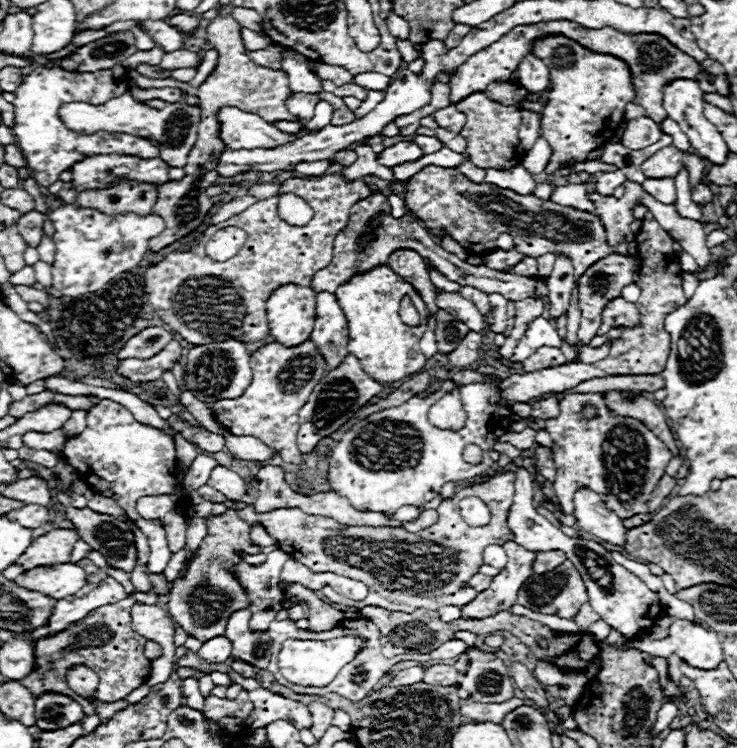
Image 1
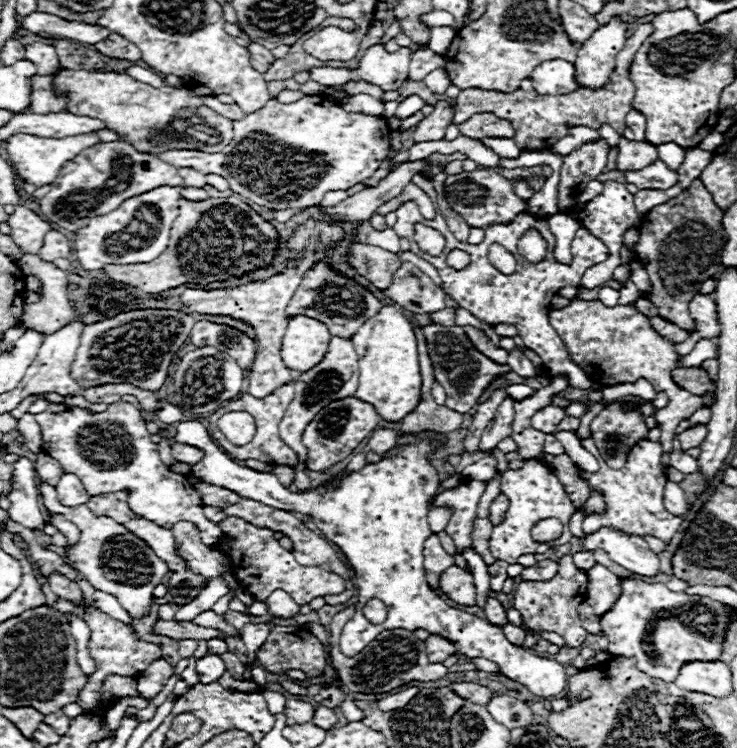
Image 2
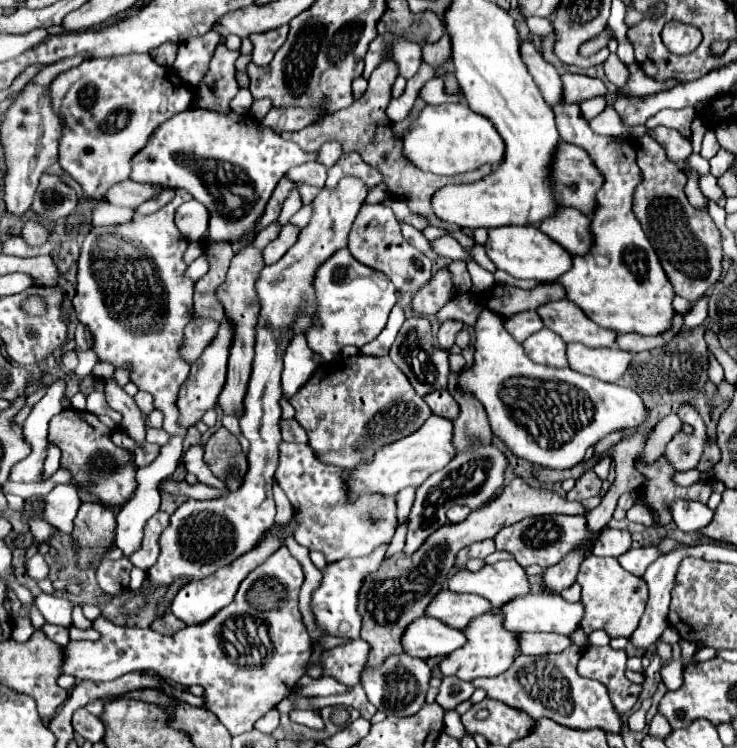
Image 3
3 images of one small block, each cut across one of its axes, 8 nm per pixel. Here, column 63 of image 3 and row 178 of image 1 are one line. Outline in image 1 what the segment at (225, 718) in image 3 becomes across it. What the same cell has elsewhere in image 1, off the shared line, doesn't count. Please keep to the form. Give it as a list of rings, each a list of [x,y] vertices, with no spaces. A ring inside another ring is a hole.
[[[648,178],[642,188],[652,194],[658,202],[664,202],[664,204],[674,204],[676,202],[676,186],[674,186],[674,178],[660,178],[660,180],[654,180],[654,178]]]

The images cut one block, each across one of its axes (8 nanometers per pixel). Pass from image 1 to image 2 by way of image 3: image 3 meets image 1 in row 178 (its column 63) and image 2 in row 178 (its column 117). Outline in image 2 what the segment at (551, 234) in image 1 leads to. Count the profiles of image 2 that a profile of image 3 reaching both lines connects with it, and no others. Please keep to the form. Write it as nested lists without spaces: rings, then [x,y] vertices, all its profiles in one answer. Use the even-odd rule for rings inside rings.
[[[474,170],[452,174],[444,182],[444,194],[454,212],[458,212],[472,228],[488,228],[494,224],[510,224],[518,214],[526,214],[528,206],[516,196],[510,180],[492,170]]]

